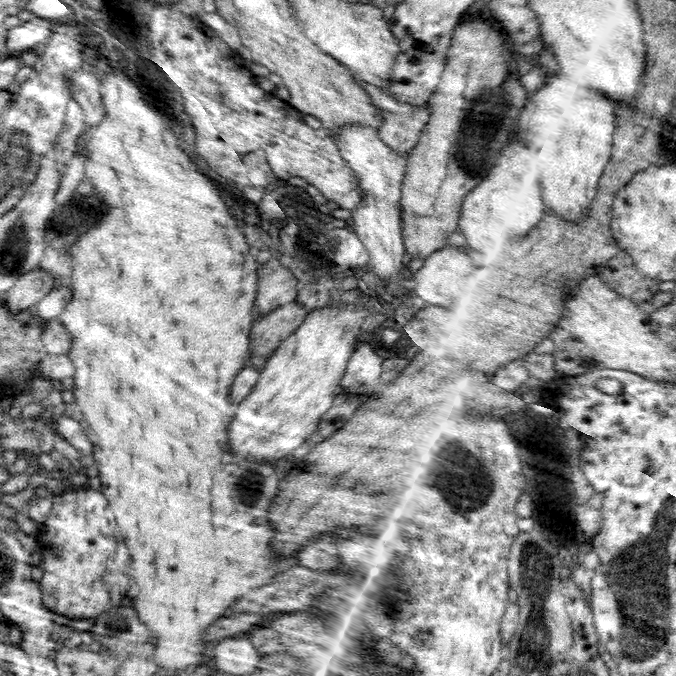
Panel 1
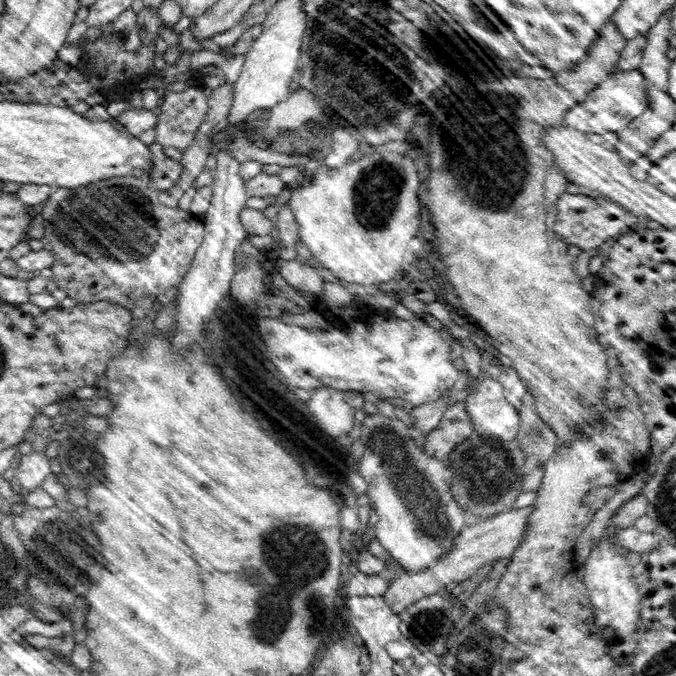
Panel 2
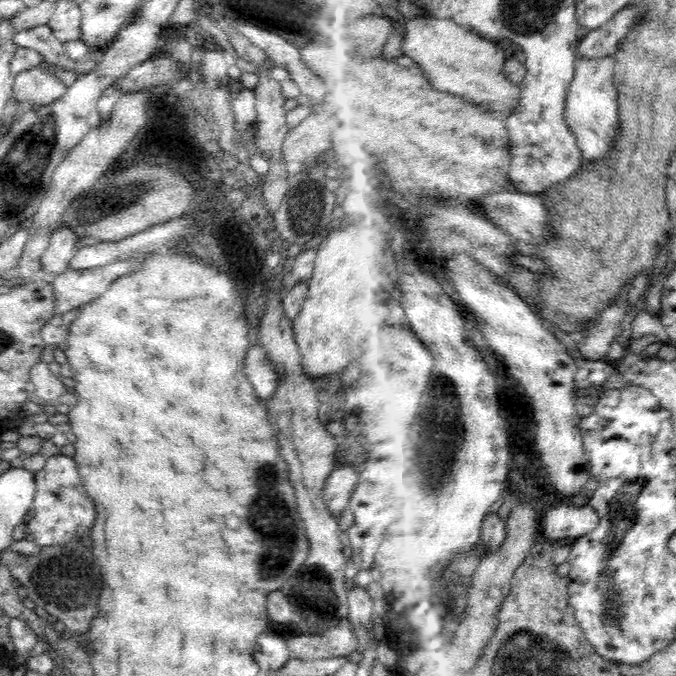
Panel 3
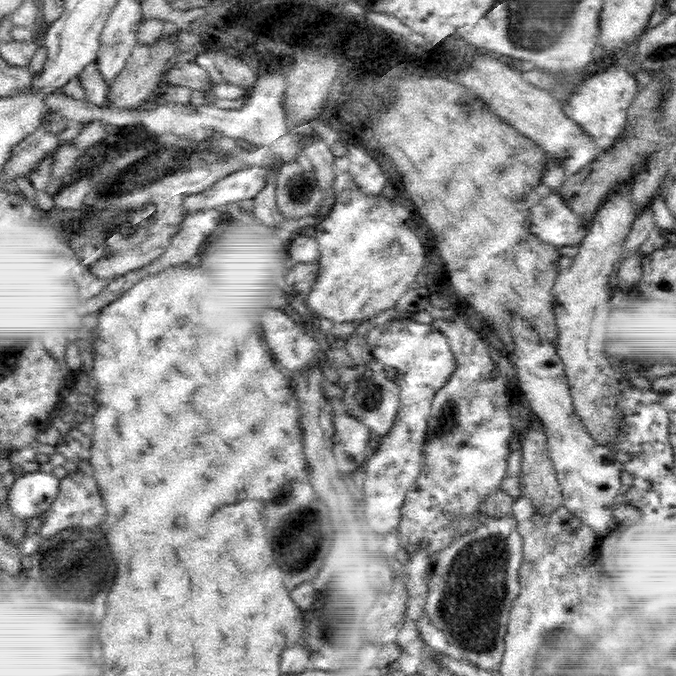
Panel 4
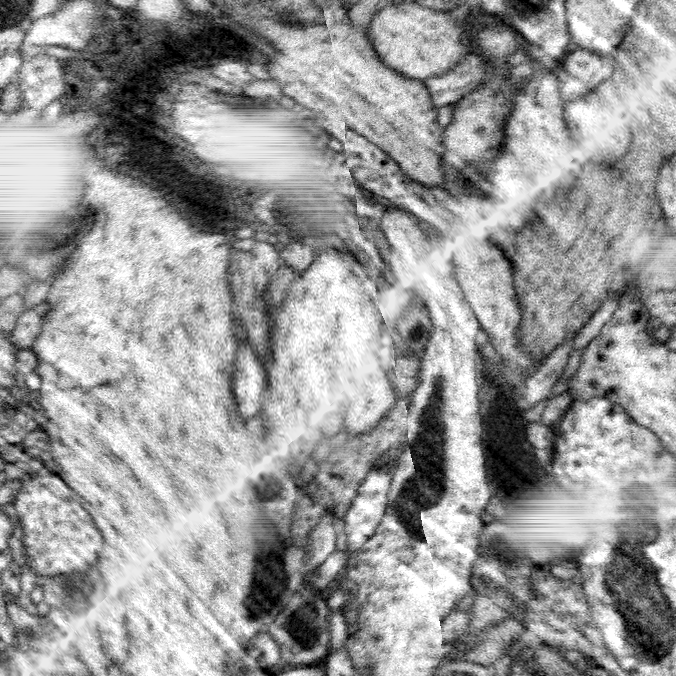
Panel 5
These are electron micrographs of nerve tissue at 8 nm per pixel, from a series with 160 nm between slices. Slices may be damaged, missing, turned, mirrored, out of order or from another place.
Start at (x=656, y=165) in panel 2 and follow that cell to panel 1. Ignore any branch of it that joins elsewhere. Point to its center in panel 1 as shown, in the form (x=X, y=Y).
(x=671, y=227)

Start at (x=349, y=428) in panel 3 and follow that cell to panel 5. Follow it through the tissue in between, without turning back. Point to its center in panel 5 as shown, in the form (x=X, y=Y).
(x=370, y=398)

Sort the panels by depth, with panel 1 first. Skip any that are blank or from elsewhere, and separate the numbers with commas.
1, 5, 3, 4, 2

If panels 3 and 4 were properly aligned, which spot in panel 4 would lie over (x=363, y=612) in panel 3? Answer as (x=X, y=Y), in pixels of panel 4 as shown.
(x=384, y=604)

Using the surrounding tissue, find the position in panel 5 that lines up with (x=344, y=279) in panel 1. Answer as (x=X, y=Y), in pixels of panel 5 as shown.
(x=333, y=256)

